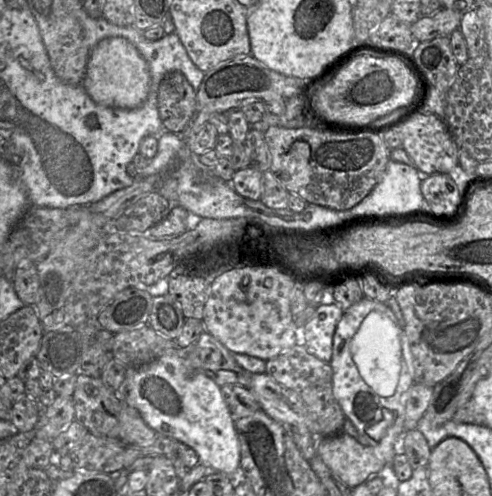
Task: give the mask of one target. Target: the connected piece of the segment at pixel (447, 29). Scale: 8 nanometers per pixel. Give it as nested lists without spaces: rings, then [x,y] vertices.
[[[442,8],[432,15],[421,16],[416,22],[410,25],[411,32],[417,42],[424,42],[437,37],[450,37],[453,31],[459,29],[461,18],[462,15],[459,12]]]

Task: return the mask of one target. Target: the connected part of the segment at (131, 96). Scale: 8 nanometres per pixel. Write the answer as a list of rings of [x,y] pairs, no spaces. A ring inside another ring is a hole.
[[[107,37],[90,51],[82,85],[91,99],[102,106],[133,109],[147,99],[150,73],[147,62],[134,44],[124,37]]]

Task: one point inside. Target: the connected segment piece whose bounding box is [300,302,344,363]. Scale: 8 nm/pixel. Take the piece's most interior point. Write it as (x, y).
(317, 334)

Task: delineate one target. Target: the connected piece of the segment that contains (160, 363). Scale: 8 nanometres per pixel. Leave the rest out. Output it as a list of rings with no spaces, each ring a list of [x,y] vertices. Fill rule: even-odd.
[[[165,354],[160,358],[158,358],[157,360],[155,360],[154,362],[141,366],[139,368],[127,368],[126,376],[123,384],[125,385],[125,402],[139,411],[143,420],[150,428],[152,428],[159,434],[168,436],[172,439],[175,439],[176,441],[187,444],[188,446],[193,448],[198,454],[199,461],[201,464],[208,466],[217,472],[222,472],[228,476],[235,475],[236,479],[242,478],[237,474],[238,470],[240,469],[239,438],[235,427],[235,421],[223,398],[221,387],[219,387],[211,378],[197,371],[188,361],[188,359],[180,357],[176,354]]]

